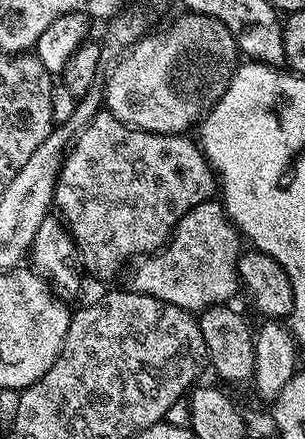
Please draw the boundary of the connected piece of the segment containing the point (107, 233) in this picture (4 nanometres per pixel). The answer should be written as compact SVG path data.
M102 109L84 129L78 133L76 139L73 140L68 155L66 155L61 172L57 178L57 188L53 194L53 202L56 210L59 212L60 218L63 220L65 227L72 232L72 237L76 243L76 250L79 252L79 259L86 267L89 266L95 274L101 279L109 279L128 259L132 261L140 260L146 255L154 254L161 250L166 243L169 242L169 236L173 234L173 230L177 228L177 222L185 216L191 209L195 209L195 205L210 202L214 198L215 192L219 187L219 180L210 167L205 155L201 152L200 146L196 142L189 140L188 134L180 135L160 135L159 133L151 133L150 131L141 131L138 127L129 127L123 121L119 121L114 115L109 114L108 110Z

